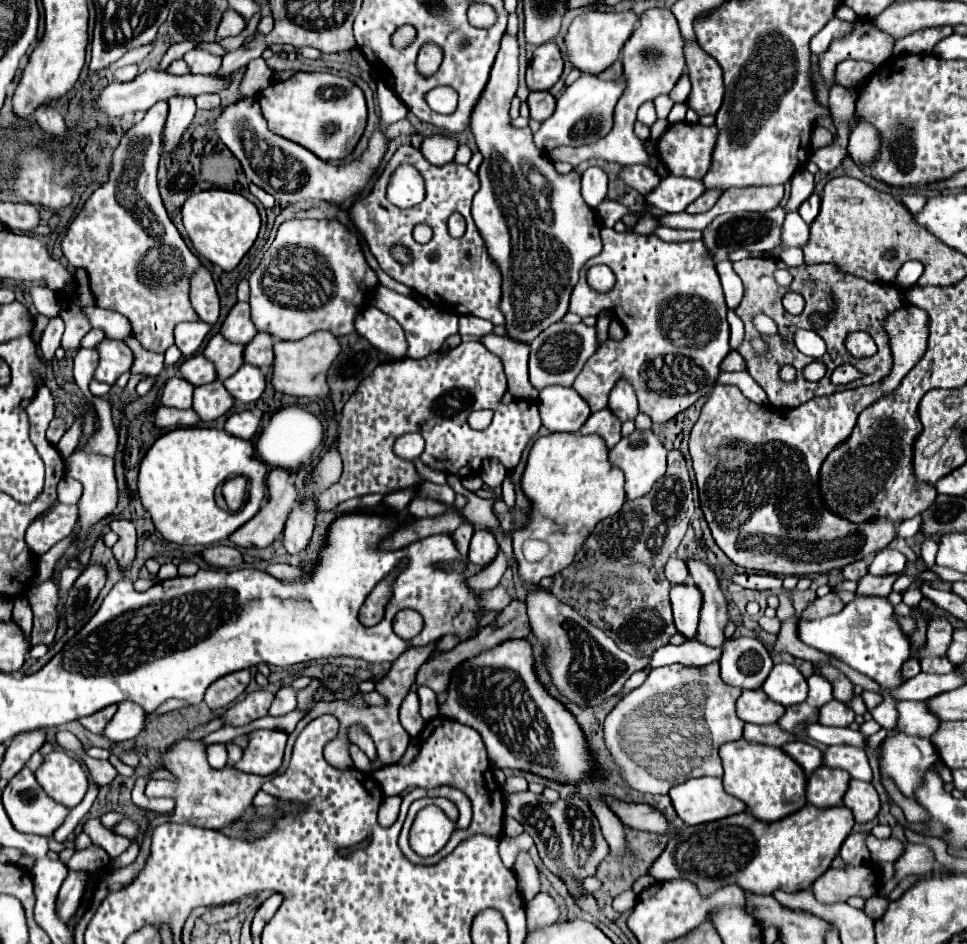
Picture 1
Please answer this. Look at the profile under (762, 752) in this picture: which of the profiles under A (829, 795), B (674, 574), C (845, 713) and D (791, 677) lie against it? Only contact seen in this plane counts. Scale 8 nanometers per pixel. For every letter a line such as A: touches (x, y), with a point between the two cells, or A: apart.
A: touches (805, 789)
B: apart
C: apart
D: apart

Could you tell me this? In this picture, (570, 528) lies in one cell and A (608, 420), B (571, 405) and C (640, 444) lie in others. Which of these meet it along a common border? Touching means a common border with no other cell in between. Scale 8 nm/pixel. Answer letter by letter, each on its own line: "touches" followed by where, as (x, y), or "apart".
A: touches (598, 436)
B: touches (564, 432)
C: touches (621, 471)

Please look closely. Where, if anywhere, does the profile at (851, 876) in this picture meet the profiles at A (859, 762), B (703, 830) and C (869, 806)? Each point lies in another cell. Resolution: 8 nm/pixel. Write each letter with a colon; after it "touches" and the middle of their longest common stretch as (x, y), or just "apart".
A: apart
B: touches (819, 876)
C: apart

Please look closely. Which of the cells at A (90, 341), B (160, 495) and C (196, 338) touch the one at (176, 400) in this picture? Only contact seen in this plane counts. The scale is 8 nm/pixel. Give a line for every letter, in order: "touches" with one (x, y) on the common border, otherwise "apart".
A: apart
B: apart
C: apart

